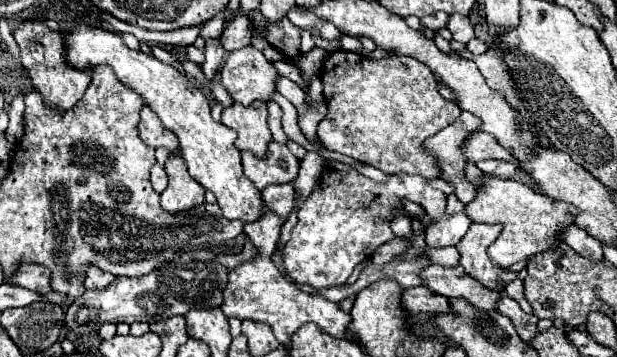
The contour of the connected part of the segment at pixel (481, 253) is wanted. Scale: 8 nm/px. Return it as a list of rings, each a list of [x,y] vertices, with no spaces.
[[[473,224],[465,238],[459,240],[455,246],[461,254],[461,266],[465,268],[471,278],[477,282],[483,282],[483,286],[491,286],[491,290],[499,290],[513,282],[517,278],[517,272],[505,270],[495,266],[487,256],[487,246],[497,240],[501,234],[501,226],[489,226],[489,224]]]

